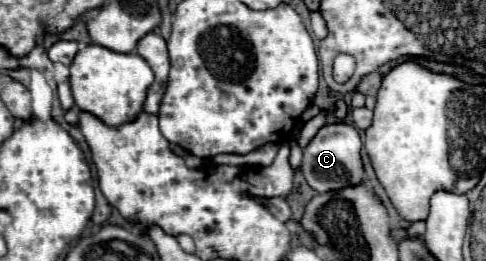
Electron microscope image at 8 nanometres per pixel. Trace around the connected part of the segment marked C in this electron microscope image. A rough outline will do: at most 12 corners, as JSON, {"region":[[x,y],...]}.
{"region":[[322,126],[304,148],[304,180],[316,192],[364,182],[360,134]]}

